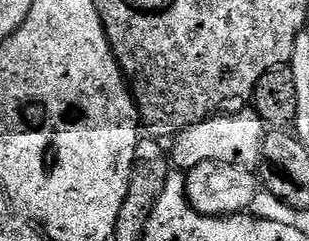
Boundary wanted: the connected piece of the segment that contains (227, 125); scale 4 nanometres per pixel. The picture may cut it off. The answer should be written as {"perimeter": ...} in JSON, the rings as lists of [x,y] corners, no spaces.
{"perimeter":[[[246,107],[239,113],[230,113],[227,117],[223,115],[215,115],[206,118],[206,120],[196,123],[187,129],[181,129],[180,132],[173,134],[171,145],[168,145],[168,156],[170,158],[171,166],[175,170],[185,171],[192,167],[200,167],[200,163],[232,163],[239,165],[245,169],[254,169],[262,160],[262,144],[266,138],[268,129],[263,121],[258,118],[258,114],[254,112],[253,108]]]}

